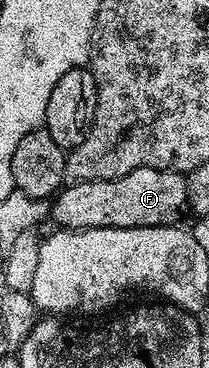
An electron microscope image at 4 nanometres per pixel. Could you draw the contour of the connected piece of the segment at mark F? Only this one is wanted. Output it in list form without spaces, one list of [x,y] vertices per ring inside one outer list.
[[[135,169],[134,171],[130,171],[130,175],[122,175],[118,179],[110,179],[109,181],[78,181],[61,188],[51,202],[50,217],[51,220],[54,219],[57,221],[55,223],[57,226],[65,229],[129,229],[130,227],[154,227],[155,225],[170,225],[179,222],[181,220],[179,218],[180,212],[186,209],[187,205],[188,182],[185,174],[175,172],[172,169]]]

